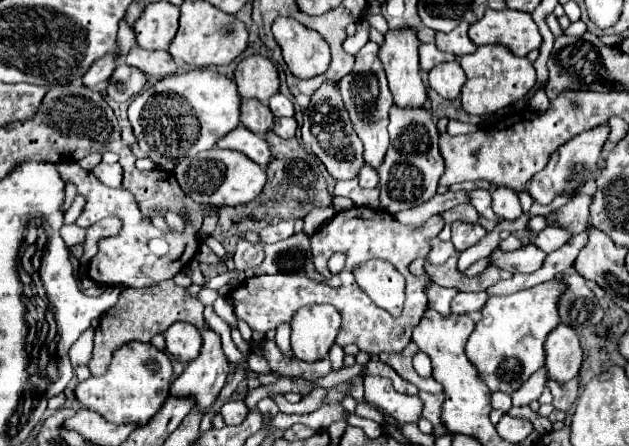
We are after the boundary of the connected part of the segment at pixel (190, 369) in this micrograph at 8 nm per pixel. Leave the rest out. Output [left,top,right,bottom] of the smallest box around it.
[170,330,230,414]

